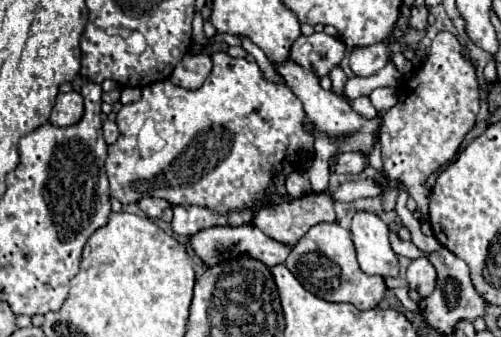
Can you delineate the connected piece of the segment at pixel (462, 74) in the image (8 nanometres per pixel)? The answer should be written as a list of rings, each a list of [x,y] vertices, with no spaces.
[[[440,32],[422,68],[398,86],[398,102],[384,116],[380,146],[386,176],[392,186],[404,182],[410,198],[428,214],[426,178],[440,166],[454,160],[458,146],[474,126],[478,112],[478,76],[472,62],[462,54],[462,46],[450,32]]]

